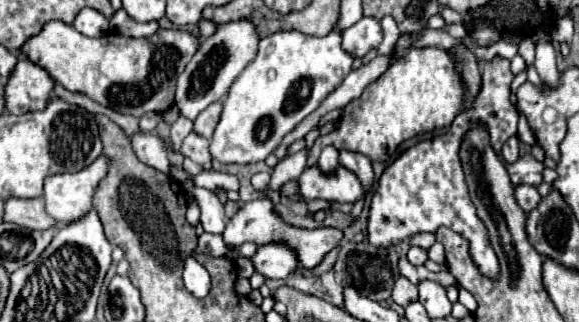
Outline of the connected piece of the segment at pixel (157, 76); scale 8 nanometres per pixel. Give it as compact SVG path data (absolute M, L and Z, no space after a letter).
M59 20L45 24L41 34L29 38L21 52L37 66L49 72L49 76L59 82L63 88L71 92L81 92L89 96L91 100L121 112L121 114L131 114L131 116L143 116L145 112L167 112L173 106L175 100L175 84L177 84L177 74L185 70L189 60L199 48L199 40L181 30L163 30L159 28L153 36L149 38L127 38L121 34L105 34L101 38L89 38L81 32L77 32L69 24L61 24Z

